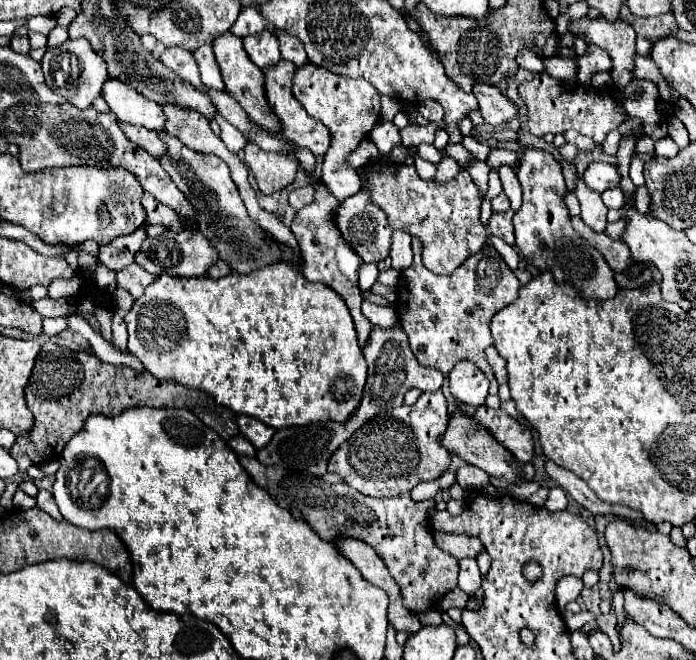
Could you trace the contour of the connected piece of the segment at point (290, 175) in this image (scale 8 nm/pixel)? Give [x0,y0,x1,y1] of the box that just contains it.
[244,144,298,194]

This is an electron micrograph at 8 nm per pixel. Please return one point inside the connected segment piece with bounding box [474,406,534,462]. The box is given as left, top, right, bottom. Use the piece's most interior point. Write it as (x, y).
(518, 439)

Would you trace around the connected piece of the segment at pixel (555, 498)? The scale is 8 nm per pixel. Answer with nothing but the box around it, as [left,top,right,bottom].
[546,488,568,510]

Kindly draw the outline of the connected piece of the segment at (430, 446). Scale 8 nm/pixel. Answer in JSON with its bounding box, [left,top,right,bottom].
[328,390,450,498]

